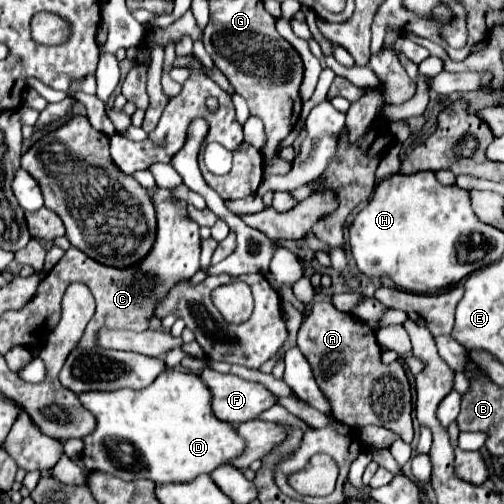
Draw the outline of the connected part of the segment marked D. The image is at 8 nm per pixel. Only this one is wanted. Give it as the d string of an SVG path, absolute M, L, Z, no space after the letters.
M166 370L144 390L114 390L114 392L84 392L78 396L82 406L96 416L96 430L84 438L84 466L114 474L122 480L146 478L154 484L192 482L200 474L212 474L218 466L230 464L244 452L244 440L236 434L234 424L220 422L212 414L212 392L196 372Z

